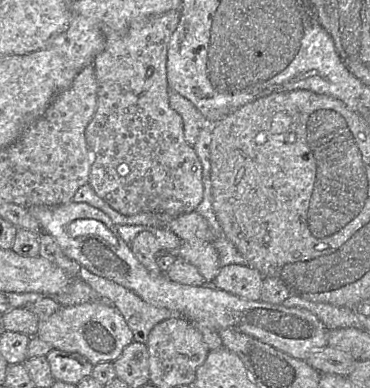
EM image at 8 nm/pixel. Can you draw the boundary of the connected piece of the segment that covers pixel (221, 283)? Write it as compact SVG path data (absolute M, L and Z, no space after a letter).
M226 265L220 268L212 285L249 301L259 301L263 276L250 266Z

